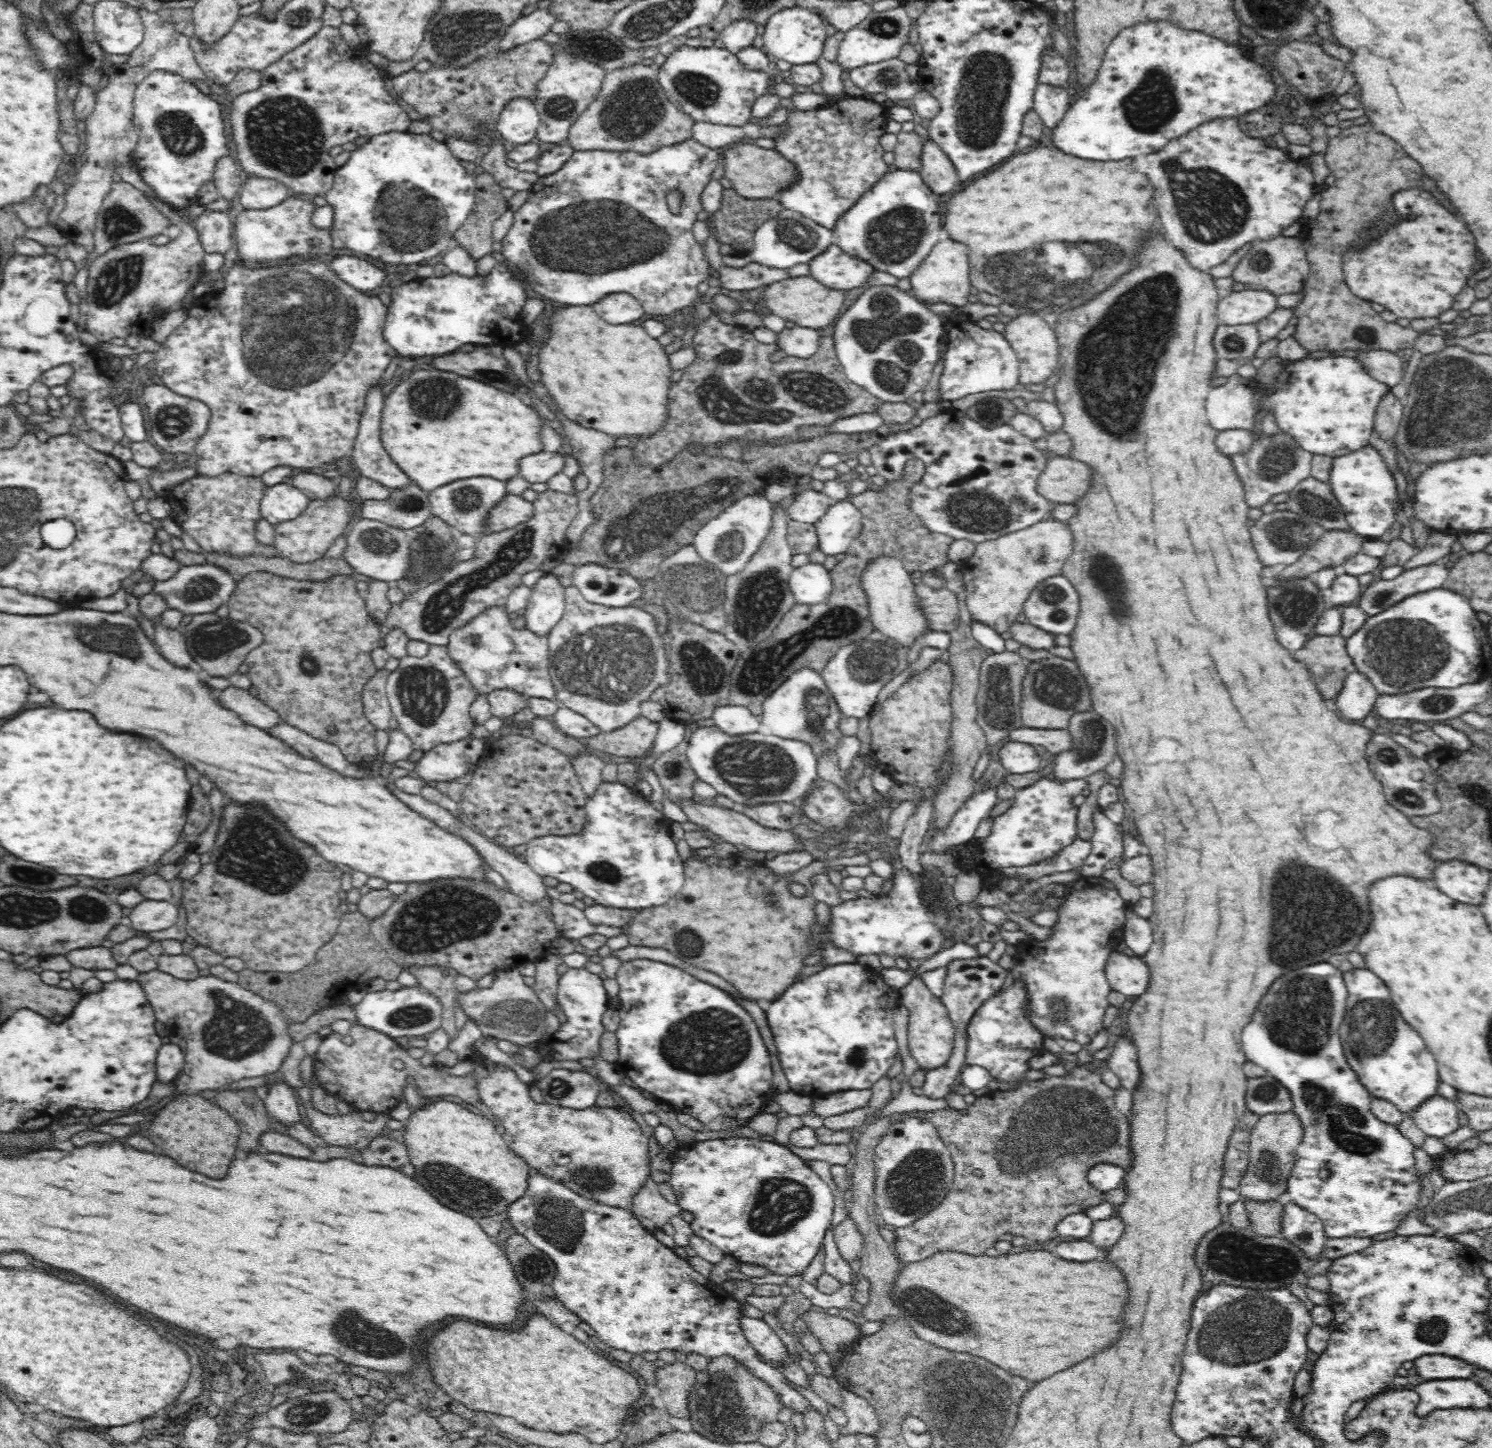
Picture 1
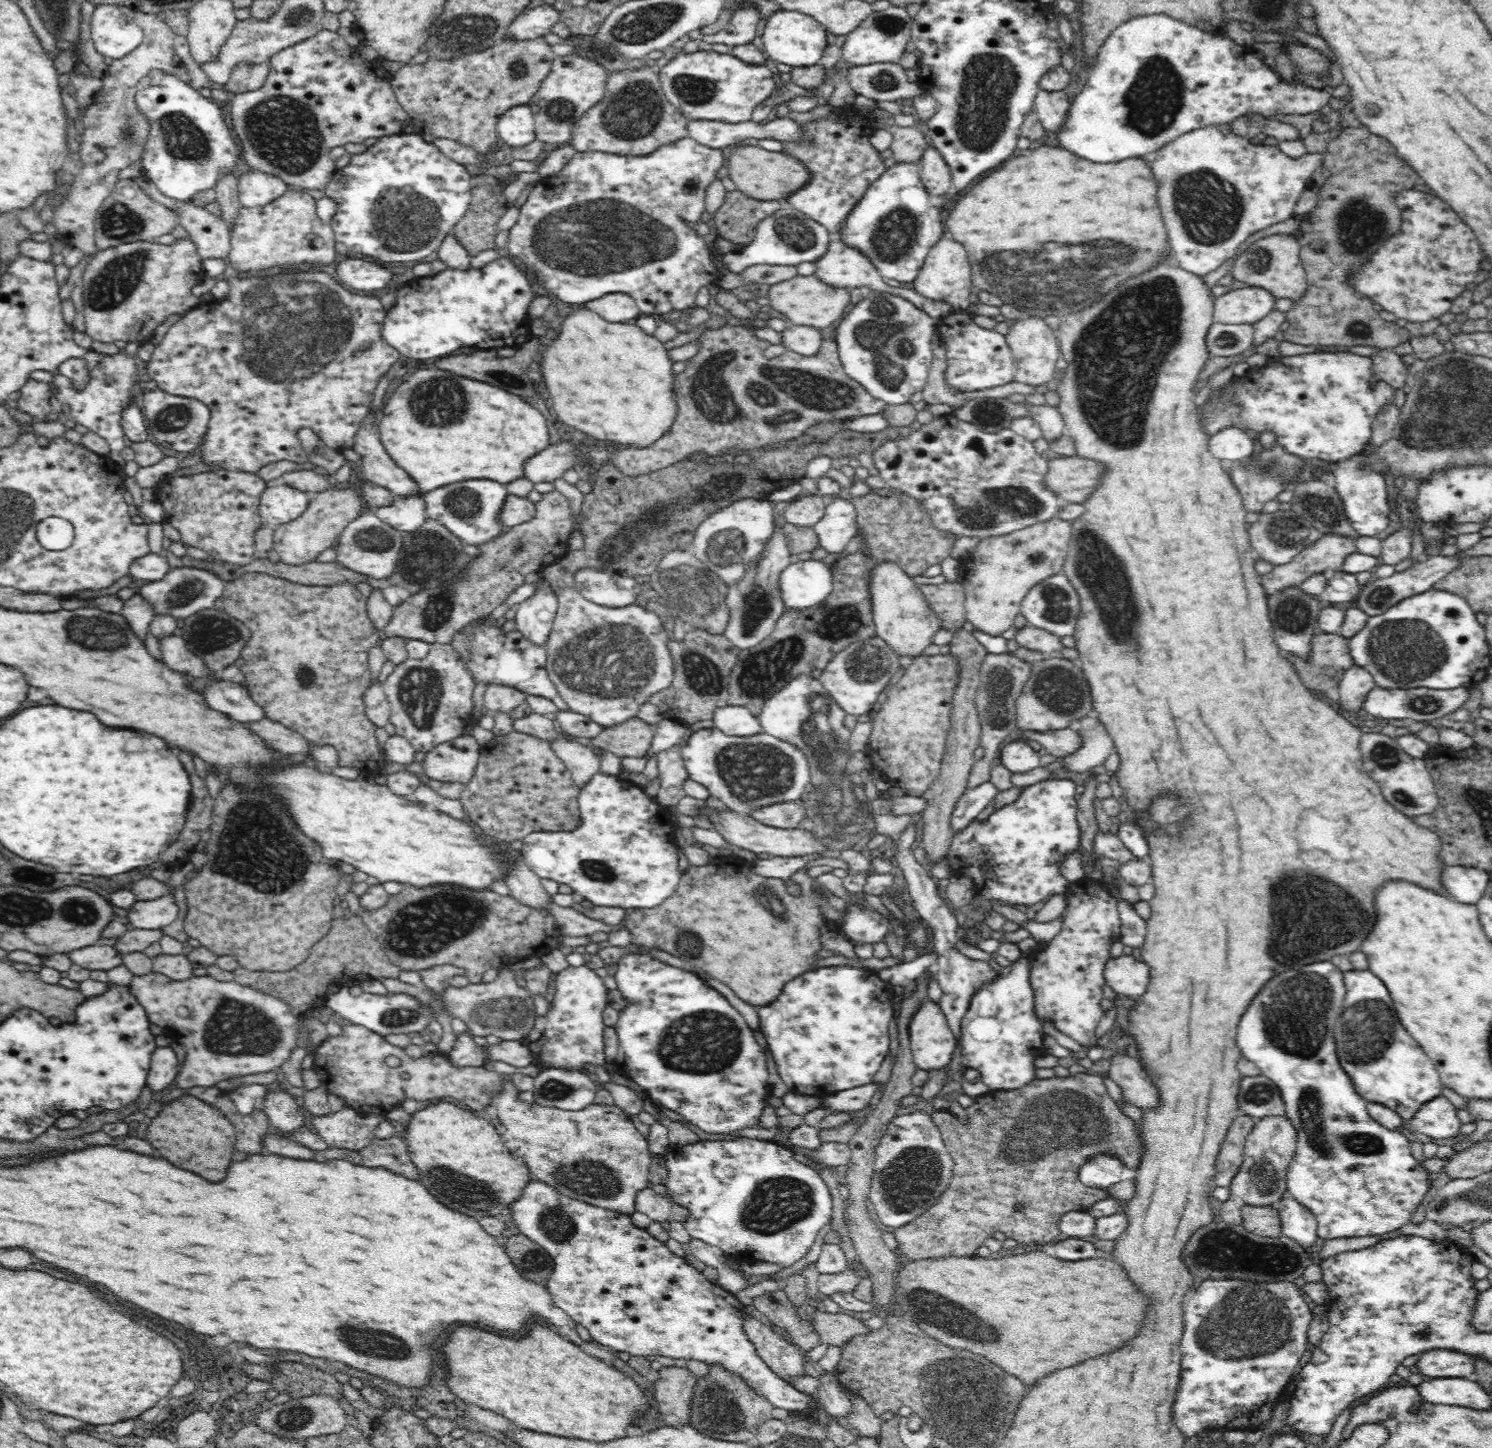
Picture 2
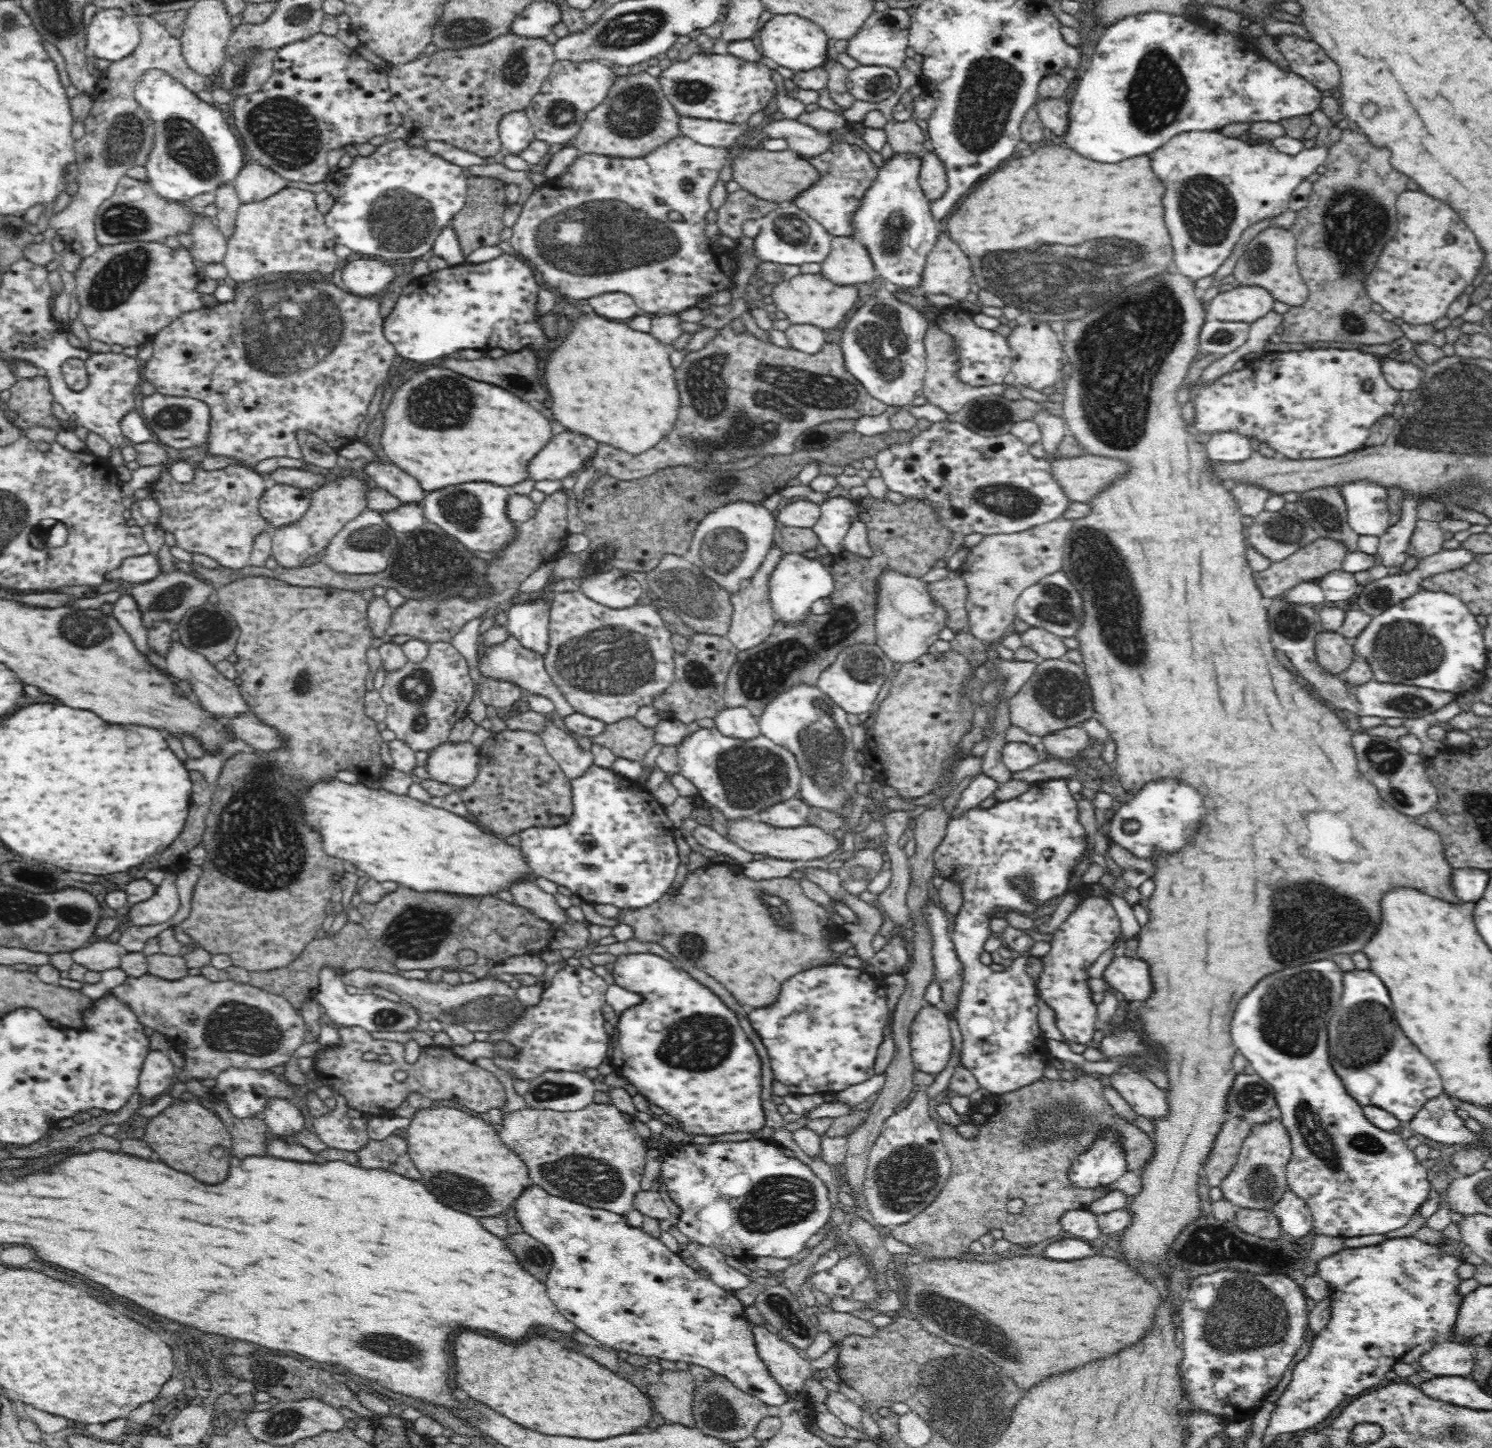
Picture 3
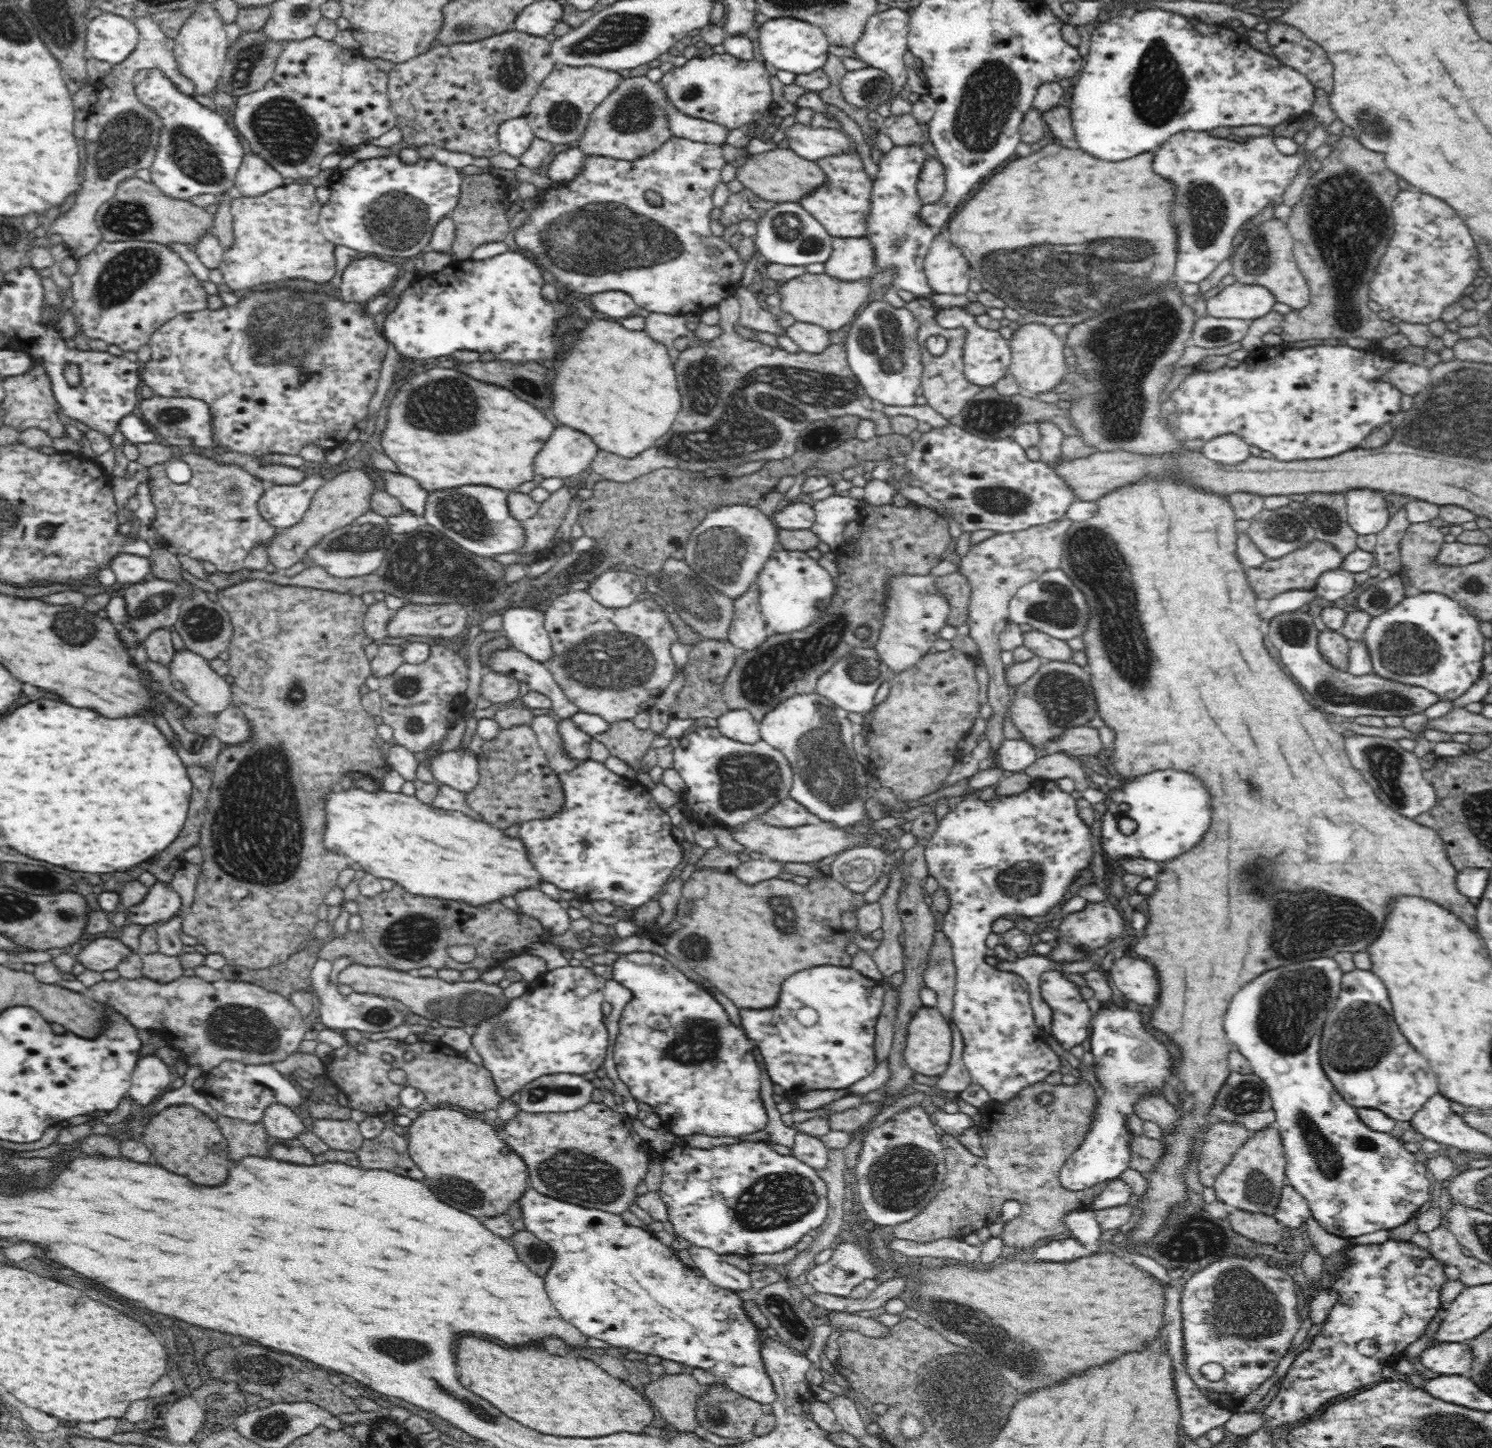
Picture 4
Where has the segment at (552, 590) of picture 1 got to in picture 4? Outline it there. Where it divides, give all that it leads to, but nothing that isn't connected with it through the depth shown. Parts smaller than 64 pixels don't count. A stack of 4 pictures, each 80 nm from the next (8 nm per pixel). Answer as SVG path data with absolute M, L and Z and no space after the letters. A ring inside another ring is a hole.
M515 608L501 612L501 632L507 636L510 648L526 658L530 658L543 666L547 666L554 658L554 650L549 634L542 627L543 613L536 608Z

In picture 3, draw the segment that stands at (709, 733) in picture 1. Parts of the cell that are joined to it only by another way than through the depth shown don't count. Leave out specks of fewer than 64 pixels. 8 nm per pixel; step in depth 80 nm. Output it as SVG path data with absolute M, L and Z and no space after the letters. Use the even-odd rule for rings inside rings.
M717 727L700 728L684 737L676 745L676 763L680 774L696 786L698 794L694 797L696 808L718 810L728 822L753 819L770 806L795 799L795 790L801 781L801 770L798 770L796 759L786 749L775 745L762 735L753 741L743 741L723 735Z

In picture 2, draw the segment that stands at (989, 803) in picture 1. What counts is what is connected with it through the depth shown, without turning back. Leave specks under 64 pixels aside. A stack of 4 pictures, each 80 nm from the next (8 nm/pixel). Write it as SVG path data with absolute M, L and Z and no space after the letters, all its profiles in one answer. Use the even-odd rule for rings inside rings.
M990 781L978 784L975 788L965 789L952 810L953 828L966 826L974 816L978 816L981 810L993 801L998 791L999 788Z

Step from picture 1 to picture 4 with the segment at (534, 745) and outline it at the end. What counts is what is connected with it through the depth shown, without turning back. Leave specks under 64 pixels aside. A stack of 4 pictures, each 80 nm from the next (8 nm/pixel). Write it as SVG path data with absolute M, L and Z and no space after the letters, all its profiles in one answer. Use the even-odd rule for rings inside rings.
M529 724L501 728L494 740L483 743L481 752L477 757L480 782L476 789L466 794L466 799L468 805L482 815L482 820L506 829L515 821L546 816L563 802L556 773L546 767L546 754L540 750Z

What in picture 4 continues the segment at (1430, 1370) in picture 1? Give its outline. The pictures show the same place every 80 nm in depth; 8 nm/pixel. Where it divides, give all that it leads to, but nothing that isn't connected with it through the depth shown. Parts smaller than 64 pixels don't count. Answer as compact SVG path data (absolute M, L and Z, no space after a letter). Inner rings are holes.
M1443 1342L1432 1345L1419 1354L1426 1372L1464 1374L1473 1361L1471 1348L1466 1342Z

